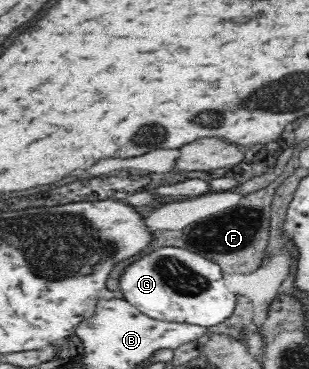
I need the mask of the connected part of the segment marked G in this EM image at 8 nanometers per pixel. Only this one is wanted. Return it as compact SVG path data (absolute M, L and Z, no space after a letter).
M158 246L134 259L122 271L119 289L132 307L152 319L205 328L226 321L237 304L237 296L226 289L219 263L174 246Z

